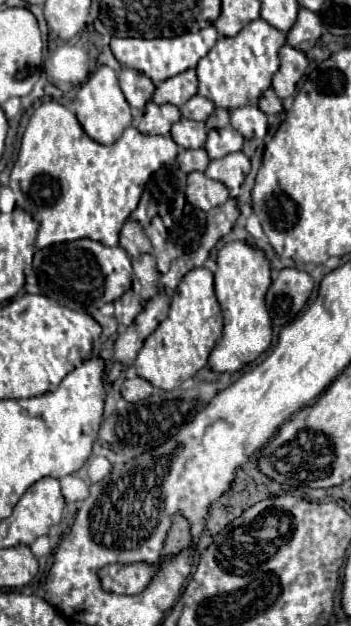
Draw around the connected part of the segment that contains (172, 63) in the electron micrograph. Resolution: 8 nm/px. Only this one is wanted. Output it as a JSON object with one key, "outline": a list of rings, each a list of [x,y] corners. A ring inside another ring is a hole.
{"outline":[[[210,25],[196,33],[184,33],[180,37],[170,37],[170,39],[120,39],[112,37],[112,53],[114,57],[132,69],[140,69],[144,75],[148,75],[154,83],[166,81],[168,77],[174,77],[190,67],[196,67],[198,61],[210,51],[215,45],[218,33],[214,25]]]}

